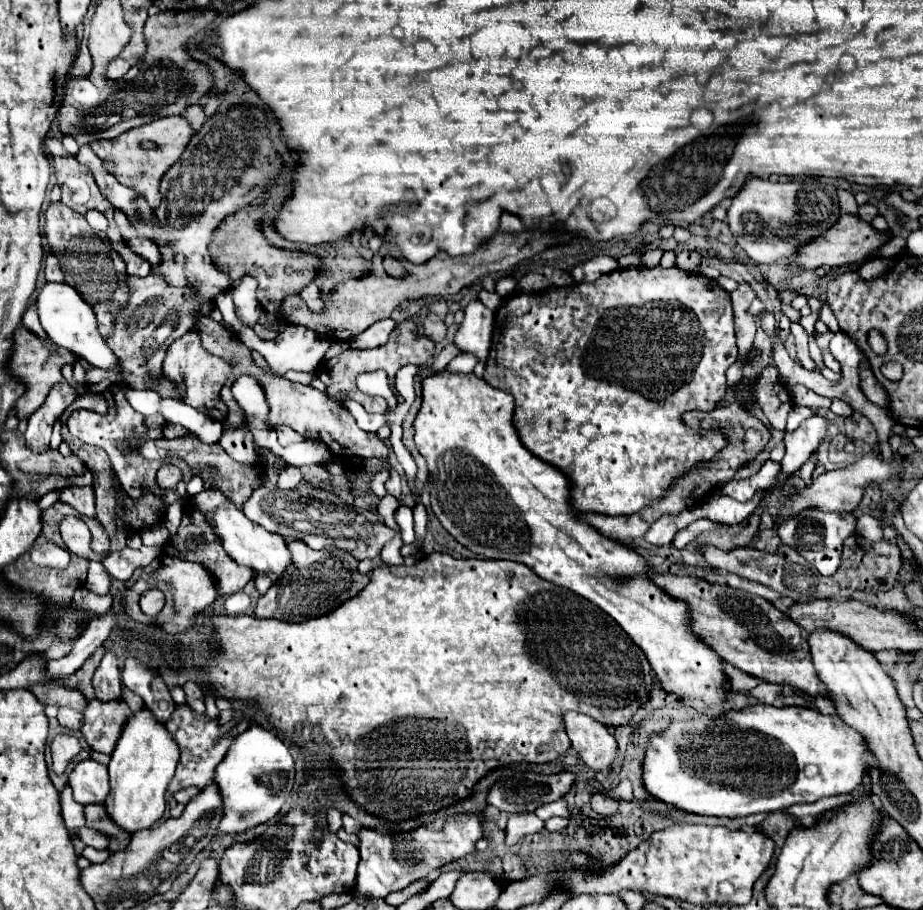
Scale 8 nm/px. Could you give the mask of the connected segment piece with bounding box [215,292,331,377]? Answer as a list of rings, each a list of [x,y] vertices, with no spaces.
[[[228,292],[218,295],[215,299],[215,304],[222,314],[223,322],[233,328],[237,337],[239,337],[248,348],[259,351],[259,353],[265,357],[265,361],[267,361],[265,371],[267,371],[269,375],[283,377],[285,371],[291,371],[291,369],[293,369],[293,371],[313,371],[313,369],[319,365],[319,361],[323,359],[323,355],[325,355],[325,351],[329,349],[329,345],[331,345],[329,339],[321,339],[322,337],[315,333],[315,331],[305,329],[305,327],[285,327],[285,329],[279,331],[277,339],[263,340],[259,338],[253,328],[244,326],[236,317],[235,306]]]

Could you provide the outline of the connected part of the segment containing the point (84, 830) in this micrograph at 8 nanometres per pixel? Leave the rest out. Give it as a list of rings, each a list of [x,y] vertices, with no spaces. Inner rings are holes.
[[[83,826],[77,830],[77,836],[81,837],[81,841],[89,847],[95,847],[99,851],[107,851],[109,849],[109,835],[95,831],[91,827]]]

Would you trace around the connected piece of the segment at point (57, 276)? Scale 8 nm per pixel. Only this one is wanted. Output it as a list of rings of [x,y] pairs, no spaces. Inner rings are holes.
[[[49,255],[45,261],[45,279],[47,281],[63,281],[63,271],[55,255]]]

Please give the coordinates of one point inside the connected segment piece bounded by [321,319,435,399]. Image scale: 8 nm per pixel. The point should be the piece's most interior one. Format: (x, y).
(406, 346)

